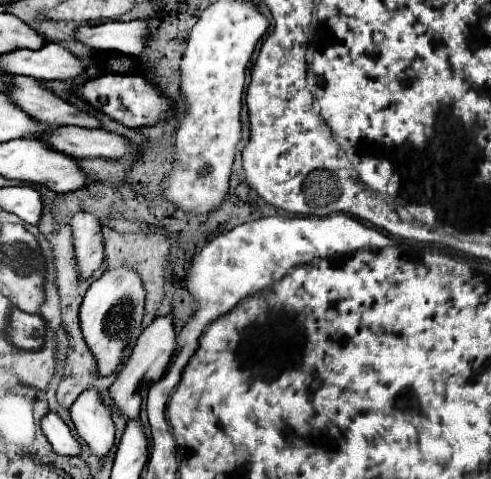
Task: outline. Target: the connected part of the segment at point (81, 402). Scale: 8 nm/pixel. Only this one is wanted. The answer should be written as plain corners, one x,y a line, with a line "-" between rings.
87,388
71,406
71,418
77,434
89,444
97,456
105,456
115,440
115,426
109,408
101,400
97,388

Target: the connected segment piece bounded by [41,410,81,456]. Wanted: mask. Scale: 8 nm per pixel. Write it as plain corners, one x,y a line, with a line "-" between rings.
53,410
47,412
41,420
41,428
57,454
65,454
65,456
79,456
81,454
81,444
77,442
77,438
71,434
71,430
59,418
57,412
53,412

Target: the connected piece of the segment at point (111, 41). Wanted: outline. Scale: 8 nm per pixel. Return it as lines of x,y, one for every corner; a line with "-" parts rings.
145,20
107,22
101,26
83,26
77,30
77,40
97,50
115,50
127,56
141,56
145,40
149,40
151,24

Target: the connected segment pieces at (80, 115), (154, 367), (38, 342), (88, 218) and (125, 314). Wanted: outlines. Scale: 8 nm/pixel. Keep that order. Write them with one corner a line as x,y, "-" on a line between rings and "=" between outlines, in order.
13,76
13,90
9,92
9,98
29,116
47,126
73,124
81,128
103,128
99,118
75,108
49,88
41,86
39,80
29,76
=
167,314
167,316
159,316
155,318
145,330
143,334
139,336
135,348
133,348
133,354
129,356
127,364
123,366
123,370
119,372
117,380
111,384
109,388
109,396
113,398
115,406
125,414
125,418
139,418
139,406
141,406
141,386
143,384
151,384
155,380
159,380
167,366
169,366
169,360
173,356
177,348
177,332
175,332
175,326
173,326
173,316
=
11,308
9,316
9,342
23,350
41,350
45,342
45,320
37,314
=
77,212
69,224
73,228
73,246
81,278
89,278
105,260
101,224
91,212
=
119,266
115,270
105,270
101,278
93,280
83,304
81,304
81,330
87,346
97,358
97,374
109,376
117,370
123,358
123,350
131,340
137,340
141,332
141,320
145,314
145,284
139,272
131,266

